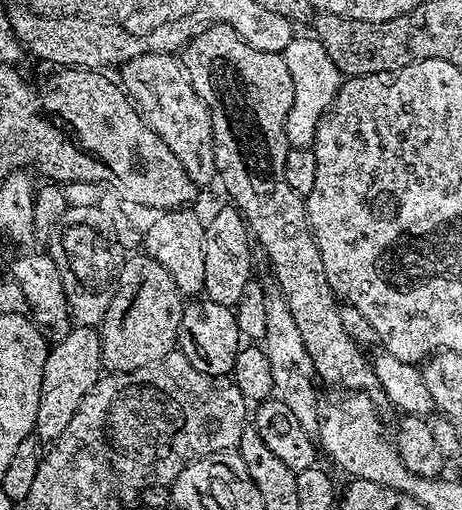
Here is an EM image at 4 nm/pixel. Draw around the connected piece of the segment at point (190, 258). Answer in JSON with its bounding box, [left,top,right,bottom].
[142,208,206,299]

